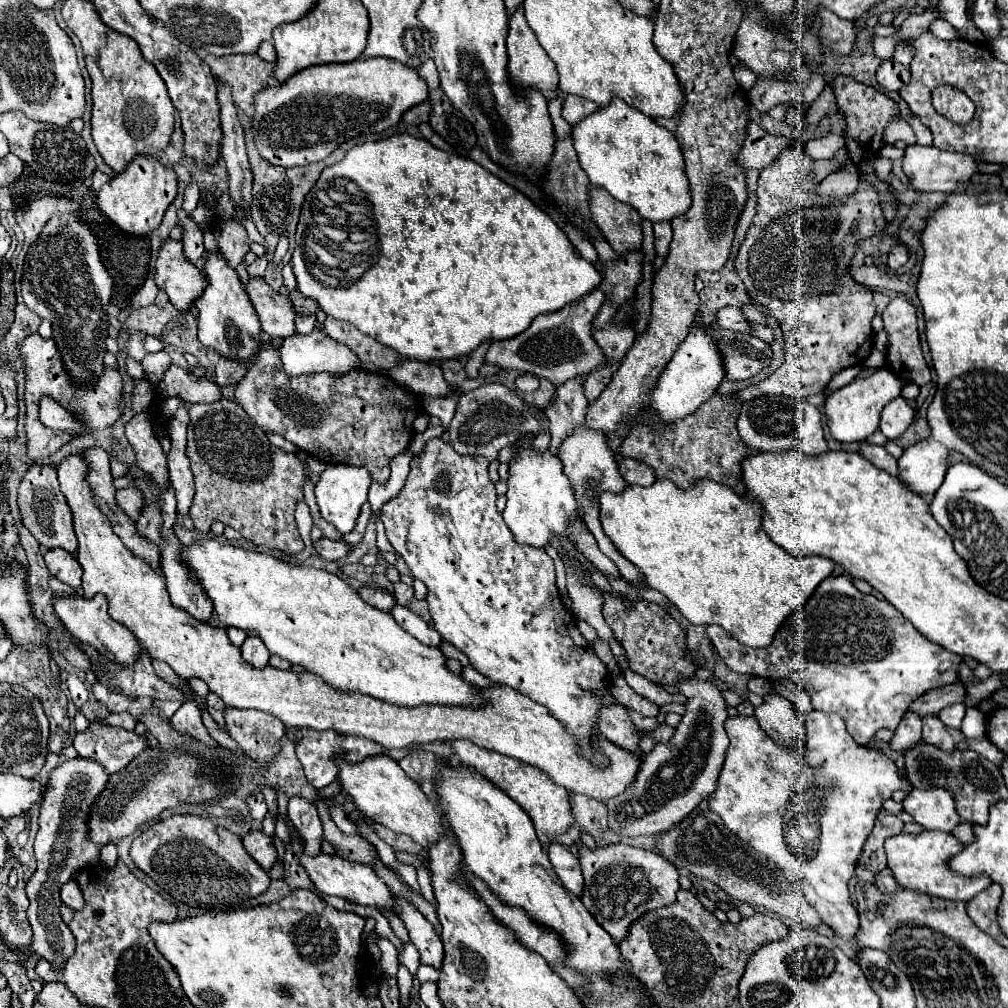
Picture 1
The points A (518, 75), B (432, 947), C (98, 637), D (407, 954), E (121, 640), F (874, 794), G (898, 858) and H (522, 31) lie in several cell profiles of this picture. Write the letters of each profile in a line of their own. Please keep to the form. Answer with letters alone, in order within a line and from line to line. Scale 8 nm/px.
A H
B
C E
D
F
G

